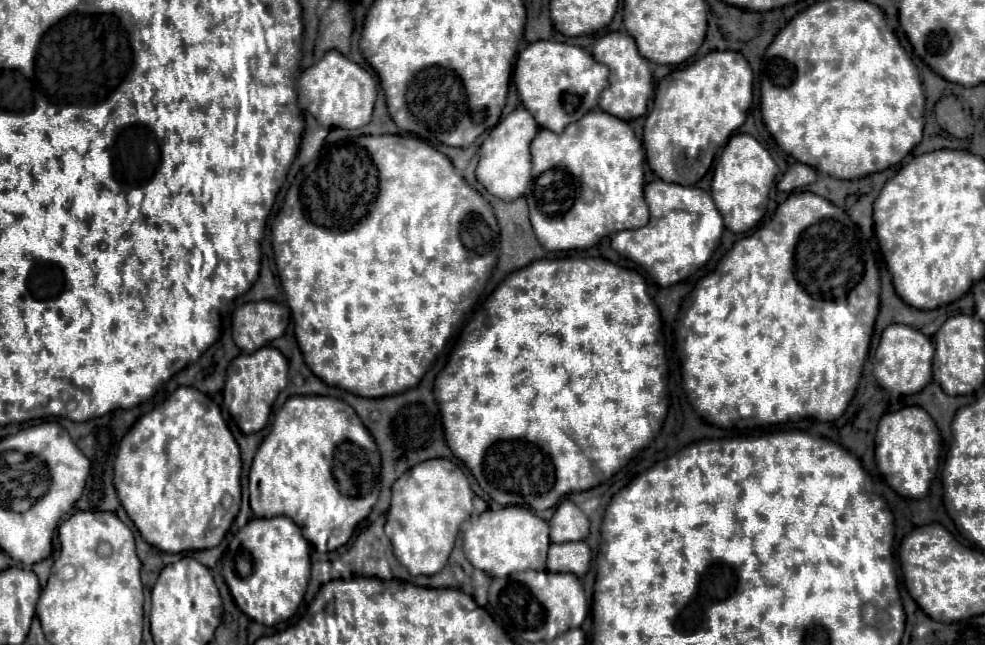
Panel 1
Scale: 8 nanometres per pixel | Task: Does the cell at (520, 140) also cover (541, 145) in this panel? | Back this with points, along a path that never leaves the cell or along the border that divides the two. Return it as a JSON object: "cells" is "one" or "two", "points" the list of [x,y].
{"cells":"two","points":[[523,196],[527,192],[527,189],[529,188],[531,182],[530,146],[532,140],[534,140],[536,134],[539,132],[539,129]]}

